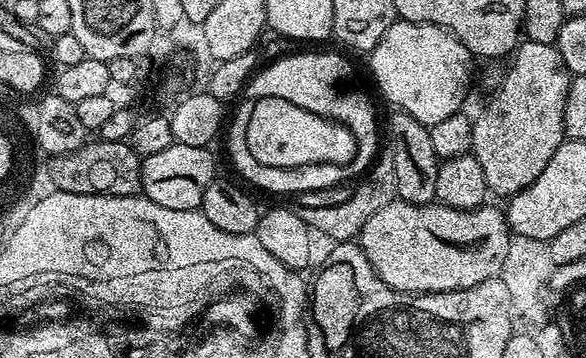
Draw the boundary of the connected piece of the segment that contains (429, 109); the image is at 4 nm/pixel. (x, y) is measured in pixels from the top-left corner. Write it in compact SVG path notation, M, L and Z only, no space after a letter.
M397 20L387 29L387 34L373 48L367 61L380 93L396 110L411 115L427 127L447 119L462 110L462 105L471 85L473 67L472 53L453 33L441 26L415 24Z

